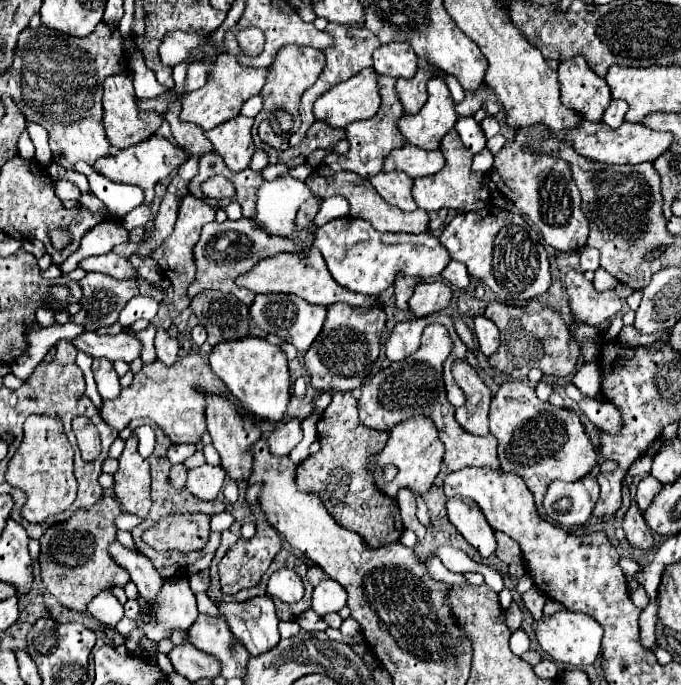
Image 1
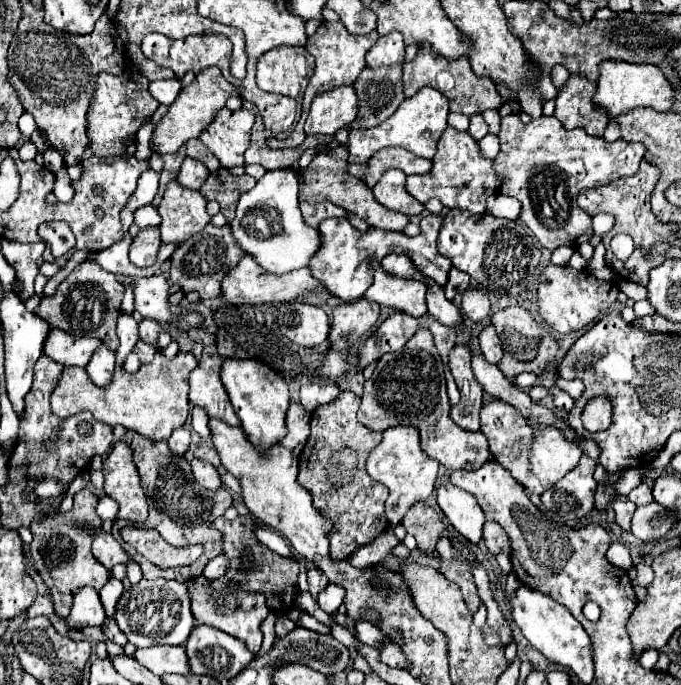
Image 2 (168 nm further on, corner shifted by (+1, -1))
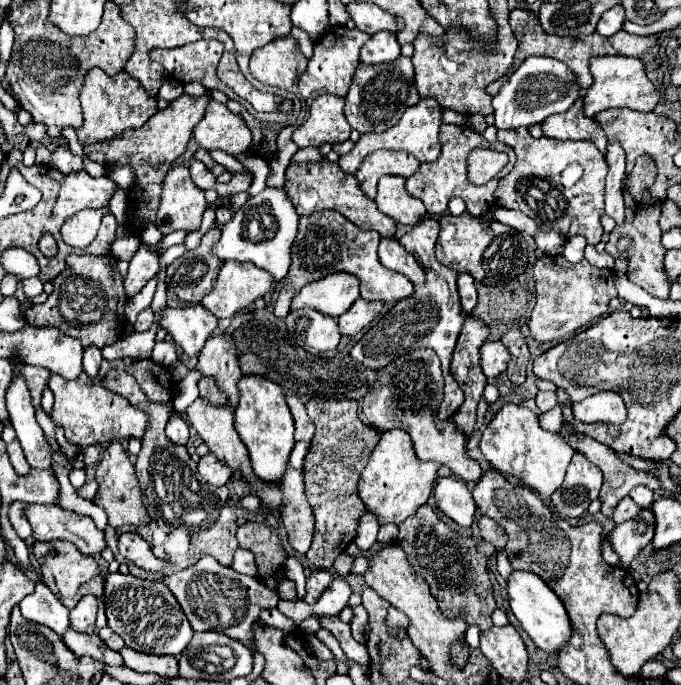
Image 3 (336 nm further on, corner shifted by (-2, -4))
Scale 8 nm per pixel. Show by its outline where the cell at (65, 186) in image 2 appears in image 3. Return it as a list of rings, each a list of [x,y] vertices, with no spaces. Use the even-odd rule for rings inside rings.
[[[57,146],[51,152],[51,166],[61,170],[63,174],[71,174],[71,172],[77,172],[83,168],[83,160],[81,160],[81,156],[75,156],[73,152],[69,152],[67,146]]]

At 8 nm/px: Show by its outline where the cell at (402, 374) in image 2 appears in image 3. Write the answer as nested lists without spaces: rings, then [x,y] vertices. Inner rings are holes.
[[[421,348],[413,350],[387,368],[377,372],[375,388],[363,398],[363,420],[377,432],[401,428],[413,440],[413,450],[419,460],[431,460],[451,468],[465,482],[477,482],[481,478],[481,468],[475,460],[467,456],[465,438],[455,430],[451,420],[437,420],[437,404],[443,398],[443,376],[437,354],[433,350]]]

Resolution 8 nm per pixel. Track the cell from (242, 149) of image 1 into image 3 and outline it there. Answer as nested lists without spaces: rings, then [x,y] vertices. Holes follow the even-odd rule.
[[[213,98],[207,102],[205,116],[193,128],[193,134],[205,150],[219,148],[231,156],[243,154],[251,146],[251,130],[241,116],[229,112],[225,104],[215,102]]]

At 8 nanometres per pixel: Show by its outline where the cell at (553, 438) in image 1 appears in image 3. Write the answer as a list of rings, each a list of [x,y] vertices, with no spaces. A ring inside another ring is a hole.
[[[505,404],[497,412],[497,416],[491,420],[491,424],[481,436],[479,448],[495,470],[509,478],[513,474],[523,484],[539,492],[543,500],[549,500],[551,494],[563,484],[565,470],[575,454],[575,450],[563,440],[563,436],[539,428],[533,410],[517,404]]]

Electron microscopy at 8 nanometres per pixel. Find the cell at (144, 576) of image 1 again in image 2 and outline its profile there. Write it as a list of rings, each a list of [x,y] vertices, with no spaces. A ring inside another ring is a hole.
[[[98,533],[92,545],[92,553],[100,563],[104,563],[106,569],[112,569],[114,565],[126,565],[132,561],[132,557],[120,547],[120,543],[110,533]]]

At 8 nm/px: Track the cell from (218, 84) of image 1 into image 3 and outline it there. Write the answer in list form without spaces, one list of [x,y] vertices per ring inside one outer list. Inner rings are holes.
[[[183,94],[177,100],[169,102],[169,106],[165,110],[157,110],[141,128],[125,130],[111,140],[83,148],[87,158],[99,160],[101,164],[109,164],[109,166],[117,164],[117,166],[133,168],[135,178],[133,178],[133,186],[129,192],[129,208],[125,210],[129,232],[143,230],[145,226],[155,224],[155,214],[157,214],[157,204],[159,204],[159,194],[161,194],[161,180],[163,180],[165,172],[171,168],[171,164],[185,152],[185,146],[189,142],[189,136],[191,136],[195,124],[205,114],[207,100],[209,100],[209,94],[205,94],[201,98],[191,98],[191,96]]]

